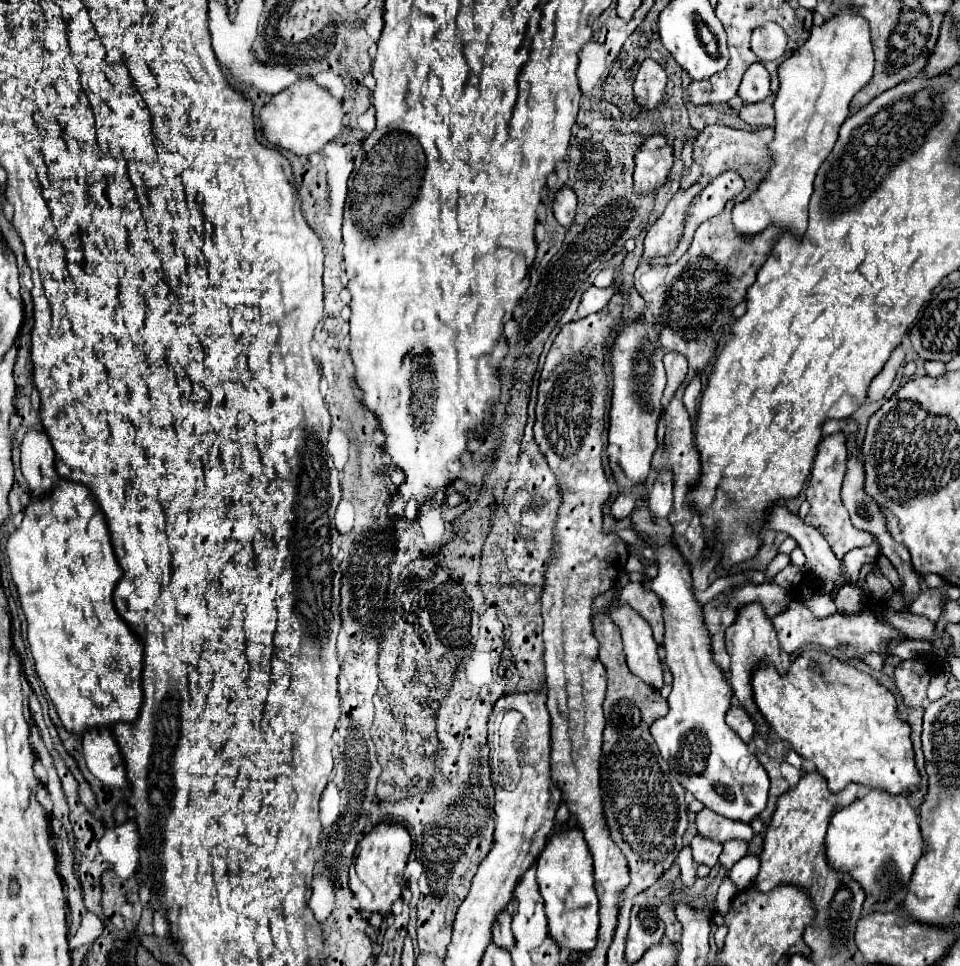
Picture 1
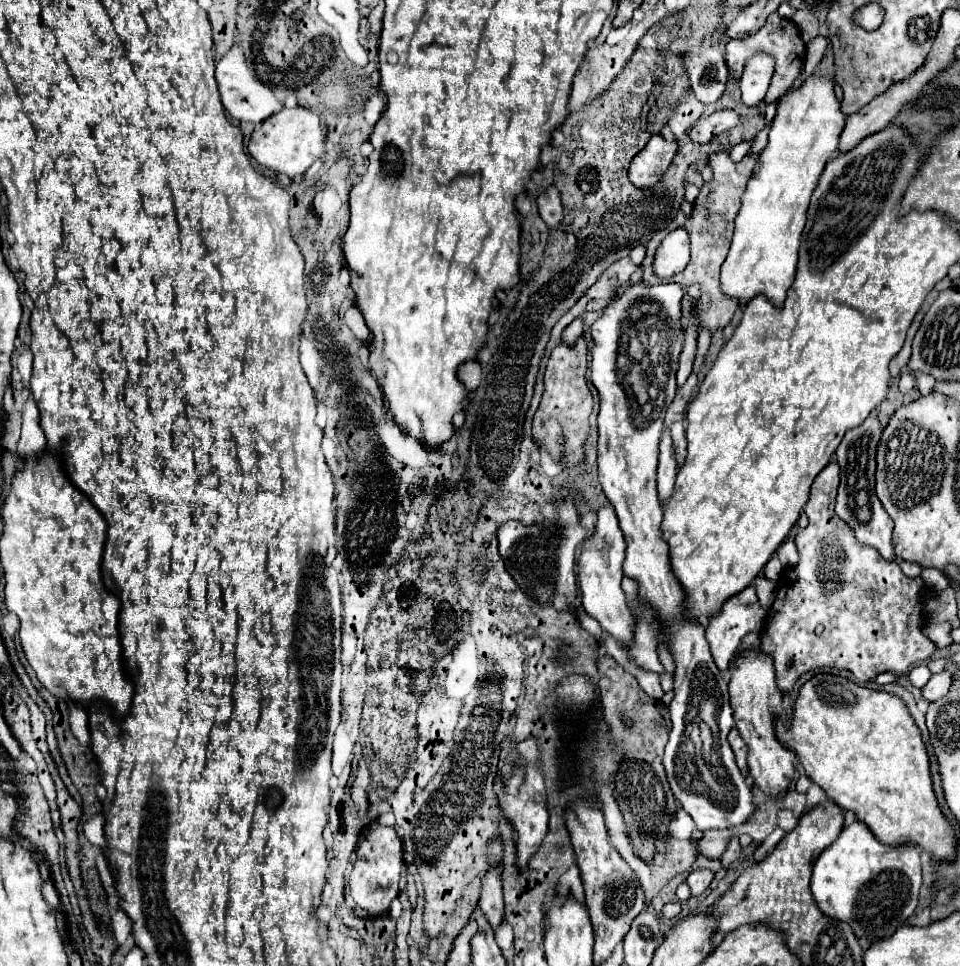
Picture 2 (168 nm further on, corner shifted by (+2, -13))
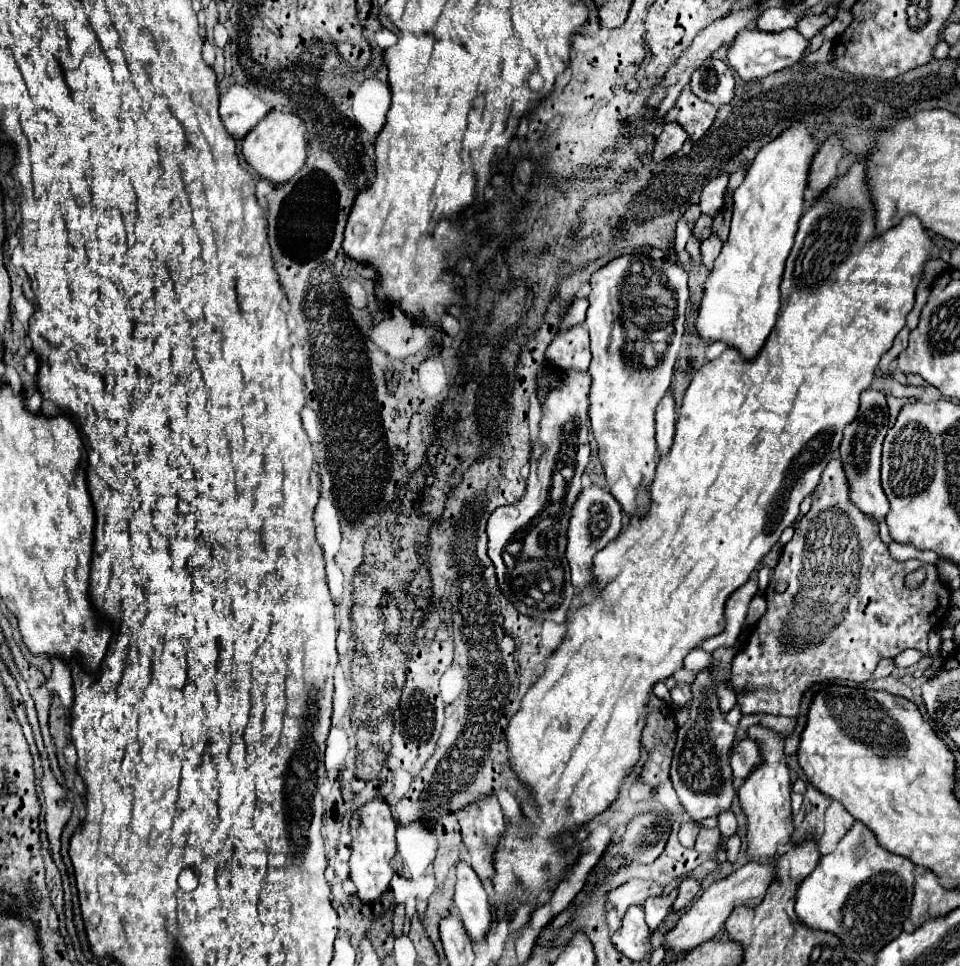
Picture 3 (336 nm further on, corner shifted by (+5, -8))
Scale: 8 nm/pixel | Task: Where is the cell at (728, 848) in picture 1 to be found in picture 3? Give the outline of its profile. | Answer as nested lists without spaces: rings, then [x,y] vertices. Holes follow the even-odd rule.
[[[732,811],[720,815],[720,819],[718,819],[718,829],[720,829],[720,833],[722,833],[724,839],[730,839],[732,835],[736,835],[736,817],[734,817]]]

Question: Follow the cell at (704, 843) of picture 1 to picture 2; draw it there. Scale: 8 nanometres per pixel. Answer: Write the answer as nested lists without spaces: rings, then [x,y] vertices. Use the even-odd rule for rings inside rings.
[[[693,870],[685,880],[687,886],[691,888],[691,896],[701,896],[709,888],[713,876],[715,874],[711,870]]]

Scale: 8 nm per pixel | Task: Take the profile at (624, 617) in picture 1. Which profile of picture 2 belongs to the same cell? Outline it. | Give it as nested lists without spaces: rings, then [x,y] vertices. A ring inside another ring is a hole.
[[[607,504],[603,506],[603,510],[597,512],[597,524],[591,534],[591,540],[585,540],[581,546],[581,554],[577,558],[577,576],[583,594],[583,608],[587,610],[587,614],[591,614],[601,624],[601,628],[609,632],[617,642],[627,644],[633,638],[635,620],[621,590],[623,558],[625,558],[625,538],[619,528],[619,522],[615,520],[613,506]]]

